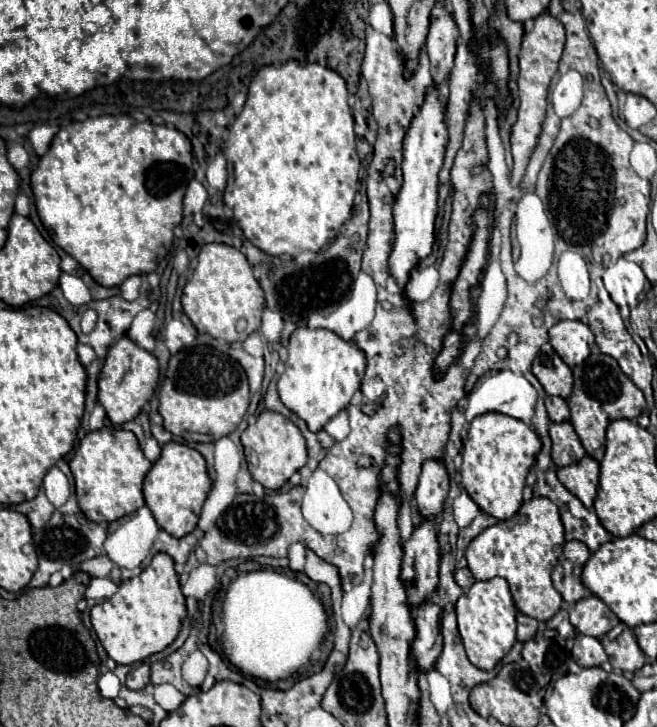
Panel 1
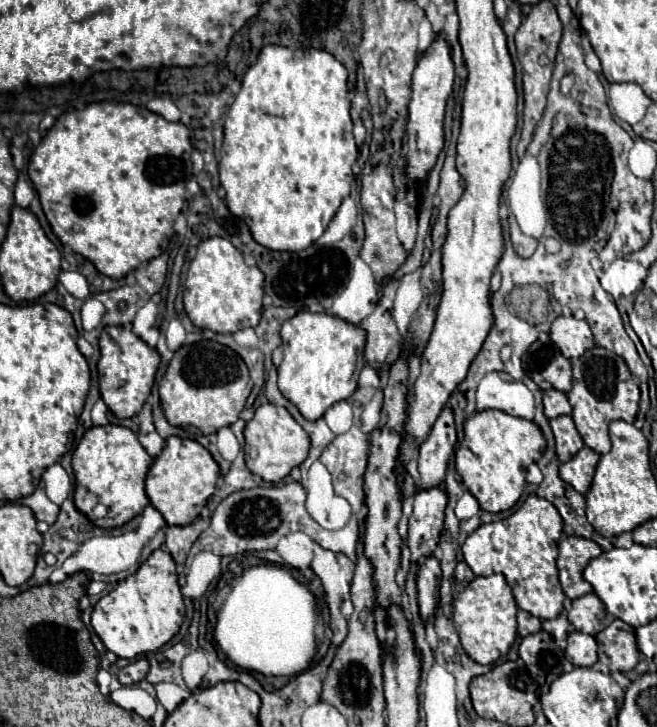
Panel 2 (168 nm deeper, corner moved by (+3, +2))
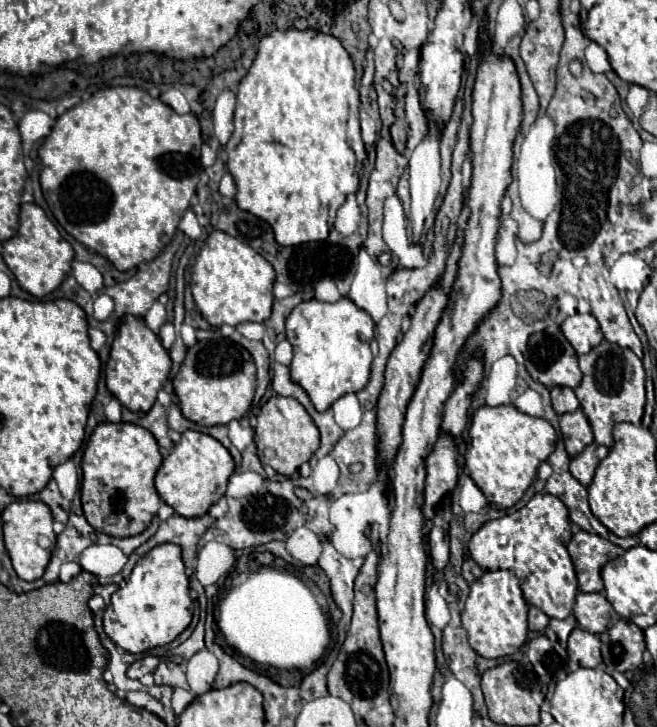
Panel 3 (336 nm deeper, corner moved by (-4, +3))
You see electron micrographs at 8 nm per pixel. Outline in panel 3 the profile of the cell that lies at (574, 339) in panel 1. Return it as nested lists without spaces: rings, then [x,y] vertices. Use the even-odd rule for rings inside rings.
[[[574,314],[574,316],[566,318],[560,328],[562,328],[566,340],[574,346],[574,350],[578,354],[590,352],[602,340],[598,320],[592,314]]]

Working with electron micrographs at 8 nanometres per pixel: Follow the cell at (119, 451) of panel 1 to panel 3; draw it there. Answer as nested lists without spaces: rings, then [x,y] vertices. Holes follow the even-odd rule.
[[[128,422],[98,424],[88,438],[82,462],[82,508],[88,524],[98,532],[116,538],[144,532],[162,502],[154,488],[154,476],[160,464],[160,448],[146,428]],[[110,514],[116,516],[114,524],[106,522]]]

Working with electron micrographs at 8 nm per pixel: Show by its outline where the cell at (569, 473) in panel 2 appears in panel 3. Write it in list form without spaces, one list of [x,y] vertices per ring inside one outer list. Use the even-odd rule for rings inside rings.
[[[592,442],[588,448],[584,448],[584,452],[576,454],[572,460],[570,460],[570,472],[572,476],[582,484],[582,486],[588,486],[594,478],[594,472],[600,464],[600,460],[604,460],[608,456],[608,448],[606,446],[600,446],[596,442]]]

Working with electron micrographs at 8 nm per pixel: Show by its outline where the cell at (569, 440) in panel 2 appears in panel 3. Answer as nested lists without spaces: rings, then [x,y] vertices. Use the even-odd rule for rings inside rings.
[[[580,408],[576,412],[560,416],[560,430],[564,436],[566,452],[570,456],[580,454],[588,444],[594,442],[594,434],[588,424],[588,418],[584,416],[584,412]]]

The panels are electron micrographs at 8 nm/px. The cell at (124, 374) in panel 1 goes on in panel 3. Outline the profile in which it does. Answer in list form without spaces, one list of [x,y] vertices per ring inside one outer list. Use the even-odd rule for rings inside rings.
[[[124,316],[116,338],[112,342],[110,360],[106,364],[106,386],[132,412],[148,412],[156,402],[156,394],[170,374],[170,356],[162,346],[160,336],[154,334],[142,318]]]

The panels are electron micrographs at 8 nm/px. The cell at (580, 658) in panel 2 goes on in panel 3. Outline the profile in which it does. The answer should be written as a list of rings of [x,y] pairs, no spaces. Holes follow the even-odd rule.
[[[574,628],[568,636],[567,652],[569,659],[584,668],[596,668],[602,662],[600,638],[582,628]]]

